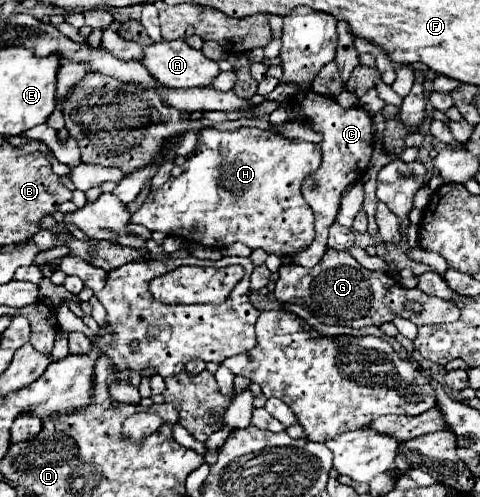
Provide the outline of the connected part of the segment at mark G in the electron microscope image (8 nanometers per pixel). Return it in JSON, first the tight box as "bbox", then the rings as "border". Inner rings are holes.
{"bbox":[276,249,460,329],"border":[[[328,249],[324,253],[324,257],[320,259],[320,263],[312,269],[304,269],[300,265],[282,265],[278,269],[278,281],[276,281],[276,299],[280,303],[294,303],[300,305],[302,309],[306,309],[310,315],[314,315],[320,323],[324,325],[344,325],[344,327],[352,327],[352,329],[362,329],[366,325],[382,325],[386,321],[392,319],[392,315],[400,315],[410,319],[414,325],[432,325],[432,323],[452,323],[460,317],[460,311],[454,303],[438,299],[438,297],[430,297],[418,289],[404,289],[400,287],[388,273],[374,273],[364,269],[348,251],[334,251]],[[406,301],[412,303],[420,303],[422,311],[414,313],[412,309],[408,311]]]}

